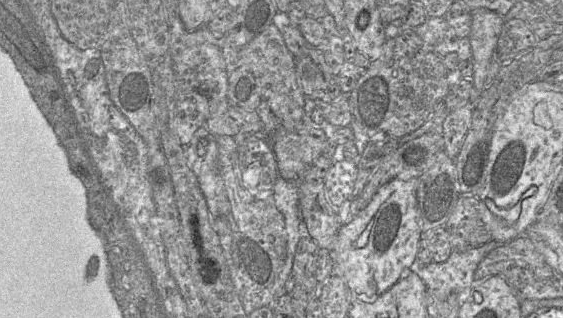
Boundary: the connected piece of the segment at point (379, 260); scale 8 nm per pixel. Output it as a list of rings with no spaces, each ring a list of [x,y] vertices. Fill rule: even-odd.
[[[418,178],[392,179],[375,193],[359,216],[340,228],[331,251],[336,268],[332,269],[332,275],[341,277],[355,295],[379,297],[416,261],[422,238],[417,186]]]

